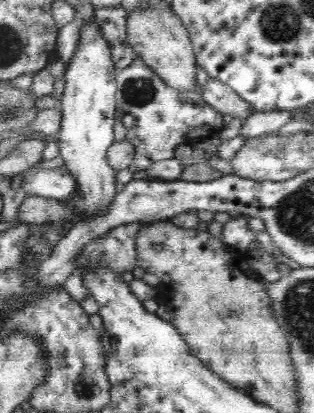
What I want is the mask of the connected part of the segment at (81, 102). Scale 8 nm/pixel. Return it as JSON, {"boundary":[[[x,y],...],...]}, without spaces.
{"boundary":[[[90,21],[90,23],[83,24],[80,27],[78,46],[70,62],[65,67],[65,86],[61,96],[61,128],[58,135],[58,144],[60,144],[60,156],[64,159],[64,165],[69,174],[73,176],[74,182],[76,182],[75,190],[80,187],[80,193],[86,195],[86,197],[76,197],[76,199],[70,201],[70,205],[78,207],[78,211],[86,211],[86,213],[80,213],[80,217],[88,217],[88,215],[98,217],[94,211],[108,211],[115,199],[117,172],[106,158],[109,147],[115,142],[113,129],[117,108],[115,98],[117,89],[115,72],[117,69],[111,58],[110,48],[100,32],[97,32],[97,28],[93,27],[92,21]]]}

